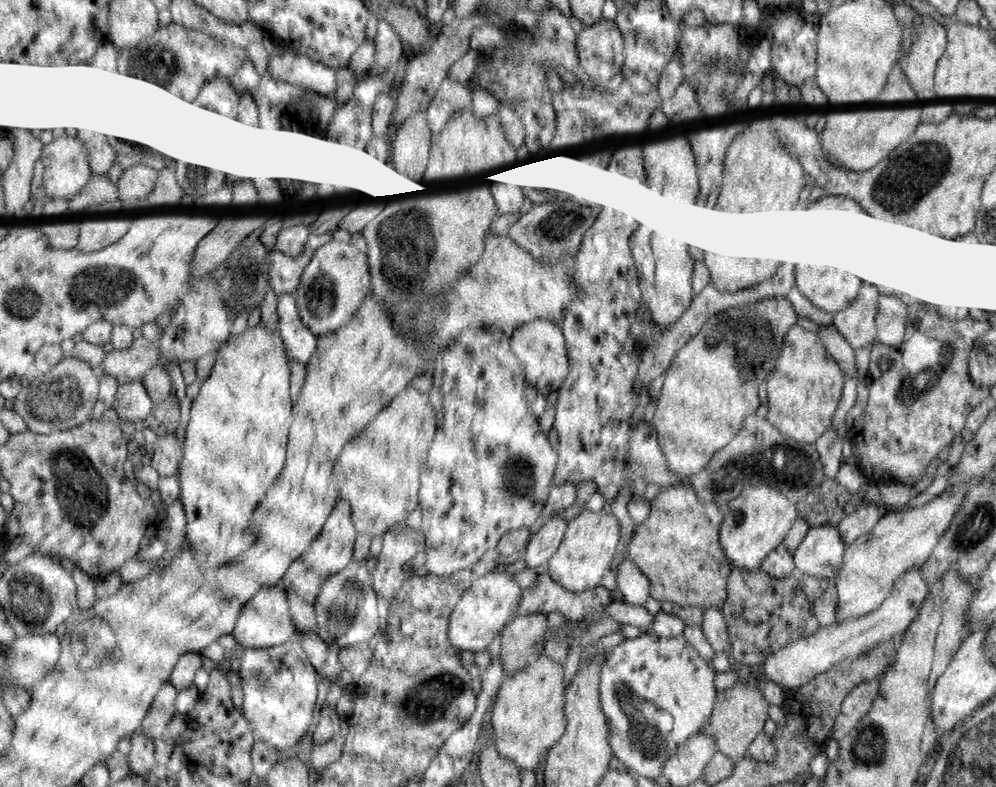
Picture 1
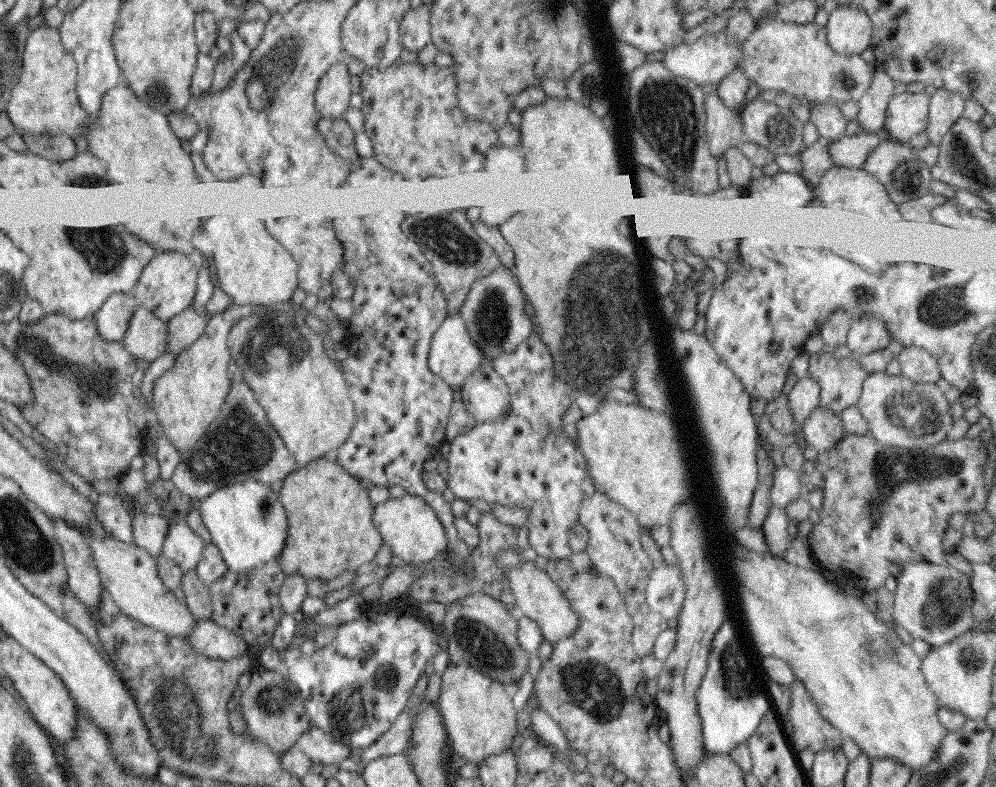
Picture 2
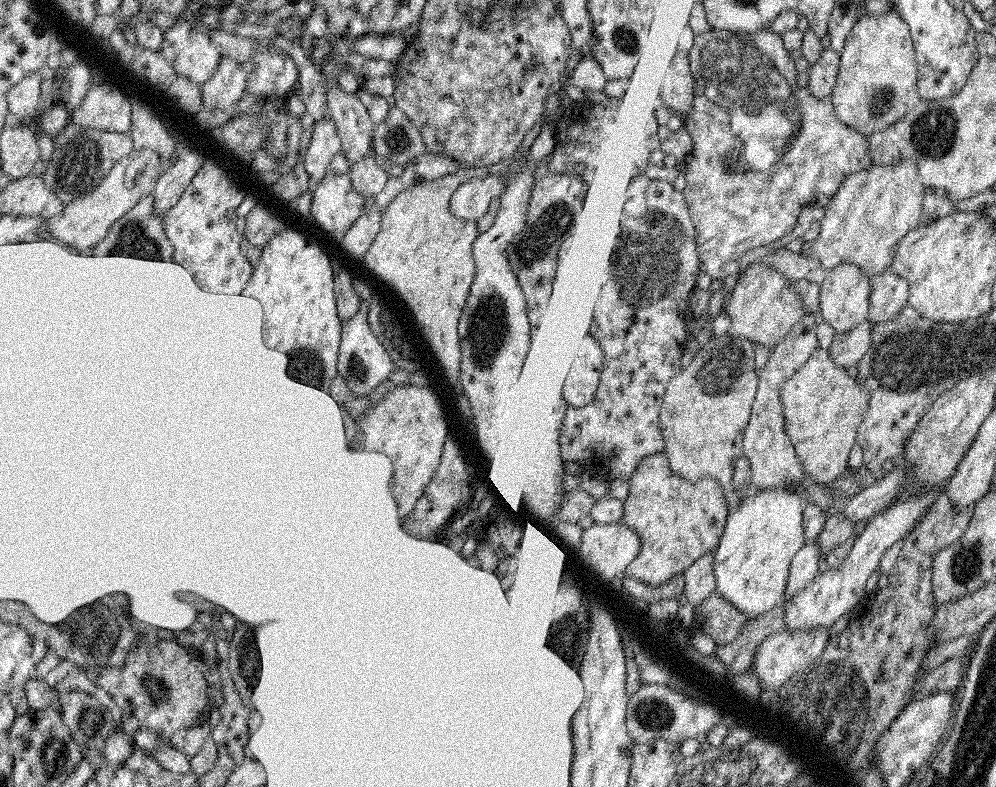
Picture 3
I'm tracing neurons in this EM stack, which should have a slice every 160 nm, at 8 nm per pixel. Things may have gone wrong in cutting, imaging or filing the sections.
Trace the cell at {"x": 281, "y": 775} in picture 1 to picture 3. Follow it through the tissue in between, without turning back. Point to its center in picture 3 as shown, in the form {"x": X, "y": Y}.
{"x": 253, "y": 774}

